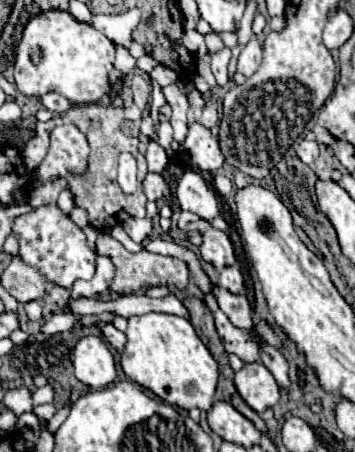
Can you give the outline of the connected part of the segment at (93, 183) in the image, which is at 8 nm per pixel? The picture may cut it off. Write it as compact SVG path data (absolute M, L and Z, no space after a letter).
M84 104L84 106L72 106L64 116L68 116L68 122L78 126L82 130L82 134L88 138L88 144L90 144L88 174L86 176L71 174L66 178L59 178L42 184L40 188L36 188L32 192L30 204L32 206L56 204L60 192L64 188L68 188L72 192L72 196L74 196L74 204L78 208L86 210L88 222L98 230L106 230L106 228L110 228L114 224L120 224L124 220L122 216L138 216L138 218L142 218L146 214L146 196L144 196L142 188L138 188L132 196L126 196L122 192L122 188L118 186L118 182L116 182L116 166L118 166L118 156L122 152L130 152L138 160L138 180L140 182L148 172L146 170L146 160L138 152L138 142L140 140L138 138L128 138L120 130L120 122L124 120L124 108L100 106L100 104Z

